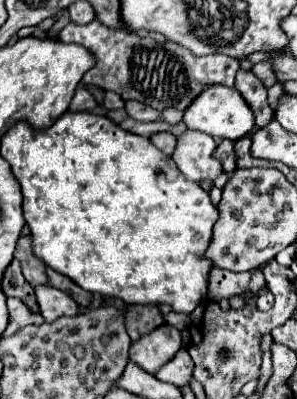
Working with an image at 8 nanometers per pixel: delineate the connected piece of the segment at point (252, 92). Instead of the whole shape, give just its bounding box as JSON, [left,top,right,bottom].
[236,69,274,129]

